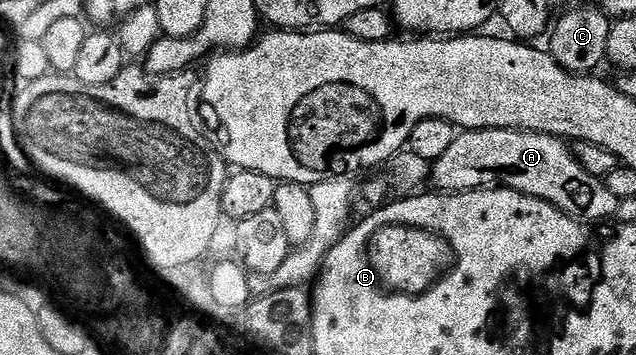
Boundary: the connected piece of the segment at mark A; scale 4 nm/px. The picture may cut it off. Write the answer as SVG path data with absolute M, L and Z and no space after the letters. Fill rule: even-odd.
M497 129L460 130L449 150L435 160L429 179L432 184L435 182L434 190L439 193L477 191L502 185L552 203L558 211L584 221L610 220L620 203L604 180L585 173L564 140L535 131L504 131L501 135ZM499 151L503 151L503 155L499 155Z

